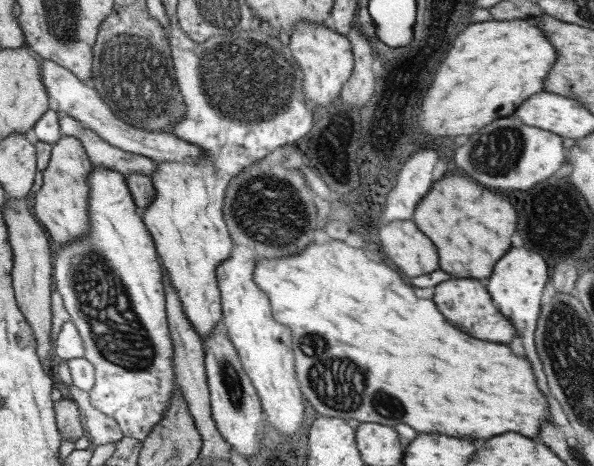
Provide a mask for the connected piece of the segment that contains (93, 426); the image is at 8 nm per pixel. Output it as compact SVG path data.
M77 387L73 388L73 398L77 398L75 402L79 404L85 416L85 428L87 428L88 440L92 447L117 443L123 437L118 424L113 418L93 407L87 400L87 393L81 392Z

